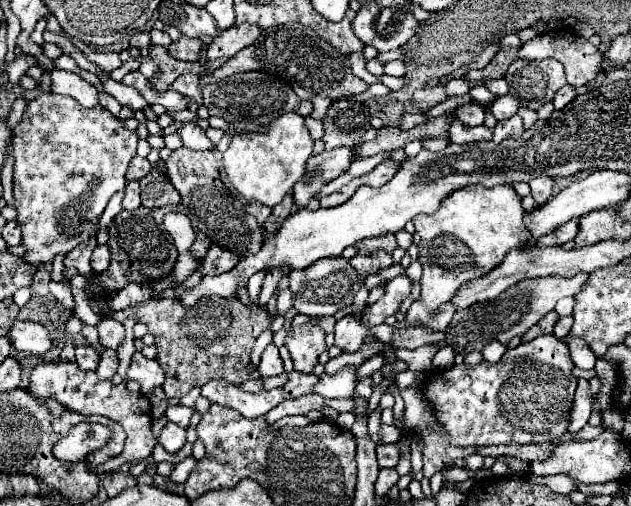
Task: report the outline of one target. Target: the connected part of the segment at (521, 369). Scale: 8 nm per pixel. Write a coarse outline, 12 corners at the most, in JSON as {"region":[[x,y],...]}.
{"region":[[563,340],[429,374],[453,446],[567,434],[577,378]]}

